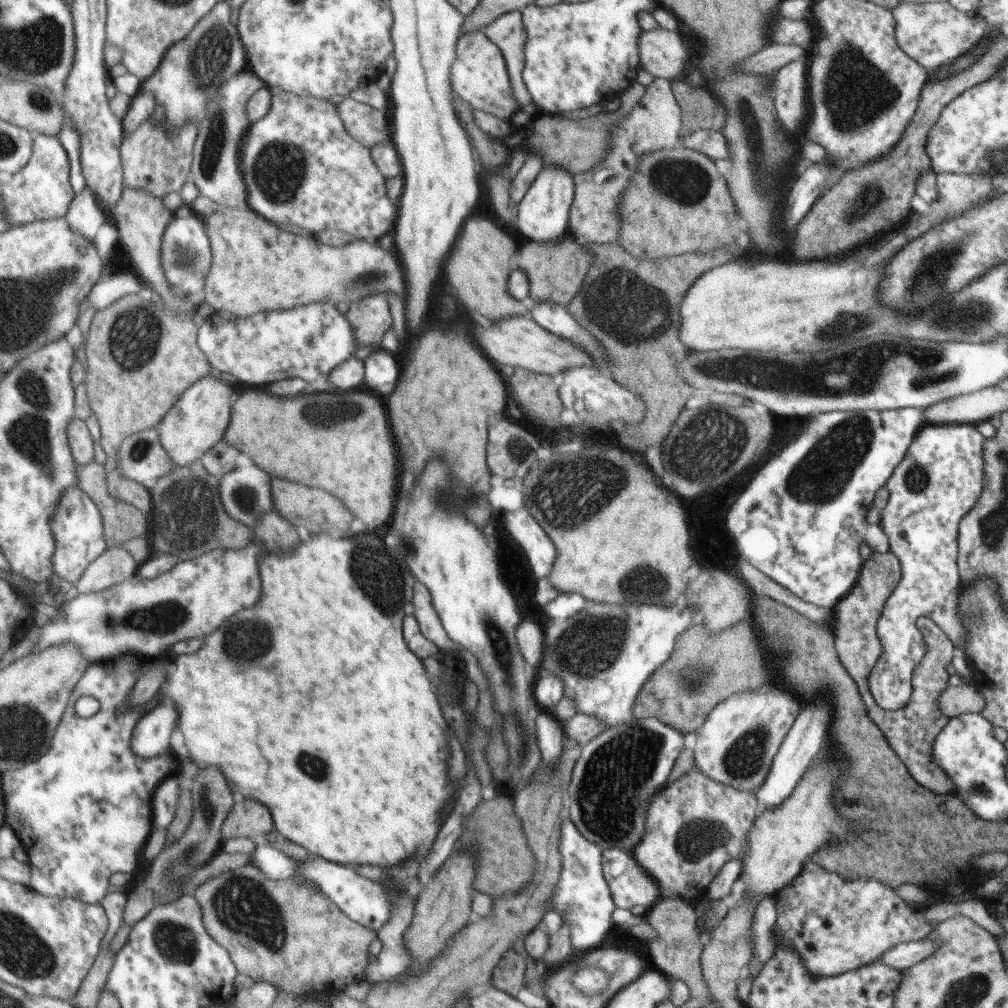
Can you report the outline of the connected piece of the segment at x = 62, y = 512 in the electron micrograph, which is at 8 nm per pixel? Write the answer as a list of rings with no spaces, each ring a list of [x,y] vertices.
[[[74,488],[64,501],[61,501],[57,518],[54,520],[58,548],[55,557],[55,570],[64,580],[79,583],[93,562],[96,562],[109,548],[106,540],[106,528],[98,504],[84,492]]]

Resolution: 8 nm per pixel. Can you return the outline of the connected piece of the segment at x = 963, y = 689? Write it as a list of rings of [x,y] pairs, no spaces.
[[[973,683],[959,687],[950,685],[939,699],[941,711],[950,719],[964,713],[981,713],[984,710],[985,704],[985,698]]]

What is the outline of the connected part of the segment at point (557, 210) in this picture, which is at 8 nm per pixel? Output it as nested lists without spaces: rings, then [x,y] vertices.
[[[546,165],[518,204],[517,228],[528,241],[557,243],[570,233],[570,212],[575,195],[573,176],[558,165]]]

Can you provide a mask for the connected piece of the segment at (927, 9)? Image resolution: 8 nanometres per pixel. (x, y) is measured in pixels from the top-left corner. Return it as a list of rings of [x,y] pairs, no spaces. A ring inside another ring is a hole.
[[[900,1],[891,12],[896,18],[897,44],[927,70],[936,68],[941,61],[951,60],[969,51],[988,30],[988,24],[982,15],[962,12],[948,1],[927,3]]]

